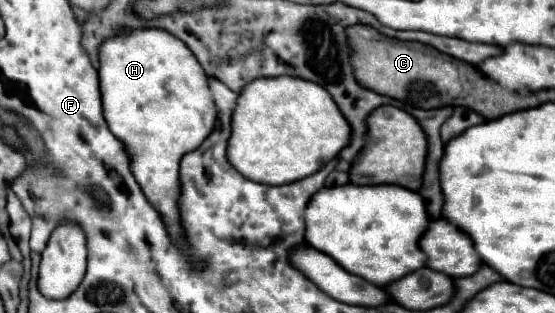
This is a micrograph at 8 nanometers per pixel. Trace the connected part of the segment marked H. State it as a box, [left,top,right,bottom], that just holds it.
[100,30,216,246]

